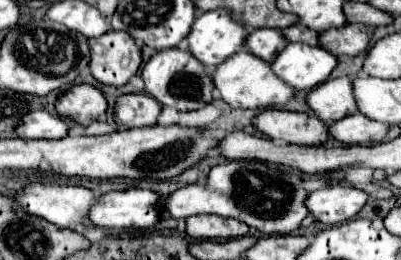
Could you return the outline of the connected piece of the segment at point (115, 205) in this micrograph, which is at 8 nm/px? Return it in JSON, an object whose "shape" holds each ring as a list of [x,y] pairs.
{"shape":[[[149,189],[113,191],[97,199],[89,211],[89,221],[107,229],[147,229],[159,221],[161,195]]]}

